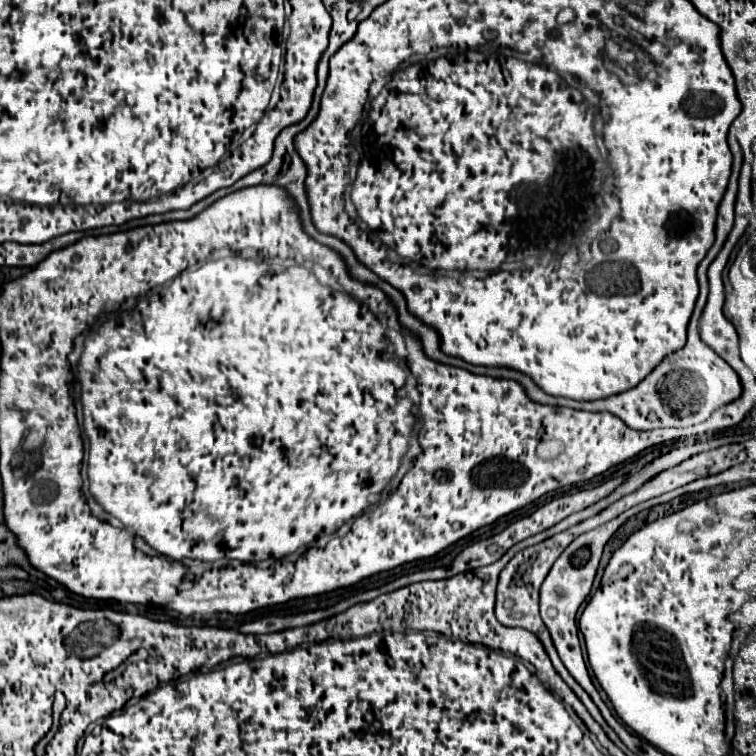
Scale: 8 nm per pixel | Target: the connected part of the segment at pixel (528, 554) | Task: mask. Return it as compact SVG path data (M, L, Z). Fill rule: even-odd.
M610 504L608 508L600 510L594 518L584 520L584 522L580 522L580 524L574 524L574 526L570 526L568 530L564 530L564 532L560 532L560 534L554 534L552 538L548 538L548 540L544 540L544 542L540 542L540 544L534 544L534 546L524 548L524 550L518 552L518 554L504 566L504 570L500 572L498 590L496 590L496 618L498 618L498 622L502 622L504 626L520 626L520 628L526 628L526 630L530 630L532 634L538 636L538 640L544 644L544 648L546 648L546 652L548 652L548 656L550 656L556 672L558 672L558 674L562 676L562 680L574 690L574 694L582 700L582 704L588 708L588 712L592 714L592 718L606 730L608 736L612 736L614 732L612 732L610 726L604 722L600 710L592 704L590 696L588 696L588 694L582 690L582 686L570 676L570 672L566 670L566 666L560 662L560 658L558 658L558 654L556 654L556 648L554 648L554 644L552 644L552 640L550 640L550 634L548 634L548 630L546 630L546 626L544 626L544 622L542 622L542 618L540 618L540 612L538 612L538 592L540 592L540 584L544 582L544 578L546 578L546 574L550 572L552 564L556 562L556 558L564 552L564 548L566 548L574 538L578 538L580 534L584 534L584 532L588 532L588 530L592 530L592 528L596 528L596 526L600 526L600 524L612 520L612 518L616 518L616 516L618 516L618 508L614 508L614 504ZM508 598L514 600L514 606L512 606L512 608L504 608L504 602L506 602Z

